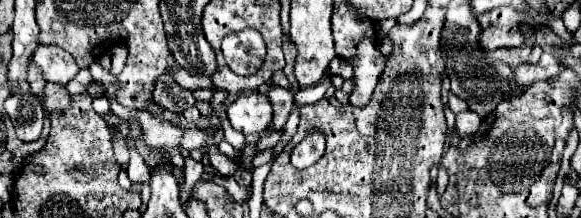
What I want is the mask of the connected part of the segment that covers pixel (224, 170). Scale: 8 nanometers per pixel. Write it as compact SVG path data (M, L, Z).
M211 132L209 138L207 138L209 162L211 162L211 166L213 166L215 170L219 170L217 174L221 174L221 176L233 176L233 172L235 172L235 164L233 164L225 154L221 154L221 152L217 150L217 142L213 140L213 136L215 136L215 132Z

